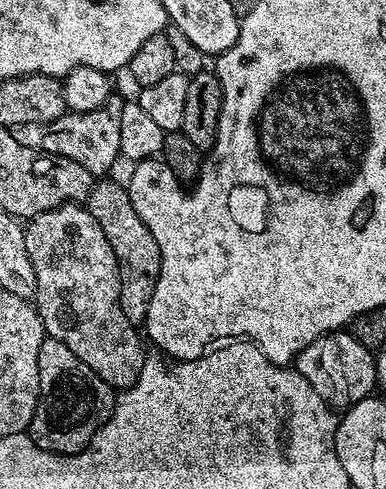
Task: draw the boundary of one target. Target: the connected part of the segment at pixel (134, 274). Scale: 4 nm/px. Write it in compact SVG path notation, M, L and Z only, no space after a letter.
M100 179L95 182L88 196L86 202L86 208L92 213L94 219L98 221L100 227L102 227L102 232L106 235L107 242L113 247L114 255L117 257L117 267L120 268L120 293L121 293L121 305L123 314L126 315L126 319L130 321L132 325L139 326L141 322L145 320L148 316L148 308L150 307L150 299L154 295L154 287L158 283L158 275L160 274L160 248L158 243L154 243L154 235L150 235L150 227L146 227L146 223L142 223L142 219L138 219L138 211L134 211L134 203L130 203L130 195L128 194L127 188L123 184L120 185L116 181L104 181L108 179Z

